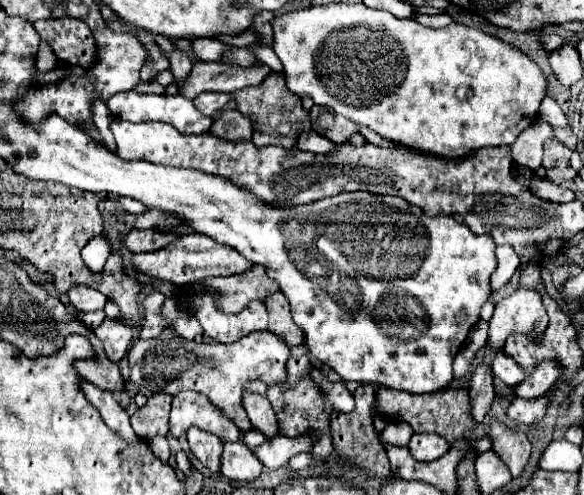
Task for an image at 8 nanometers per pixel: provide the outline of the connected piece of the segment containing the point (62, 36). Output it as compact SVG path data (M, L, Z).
M38 20L34 22L40 38L52 48L58 62L74 66L90 66L94 62L94 38L82 20Z

